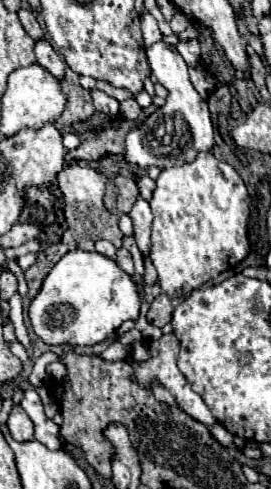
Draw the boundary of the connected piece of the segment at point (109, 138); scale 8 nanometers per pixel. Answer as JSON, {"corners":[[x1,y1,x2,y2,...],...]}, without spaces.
{"corners":[[123,122,117,130,101,130,99,134,85,132,81,134,81,146,77,150,67,152,65,160,99,160,105,154,121,156,125,152,125,134,129,132,131,124]]}

